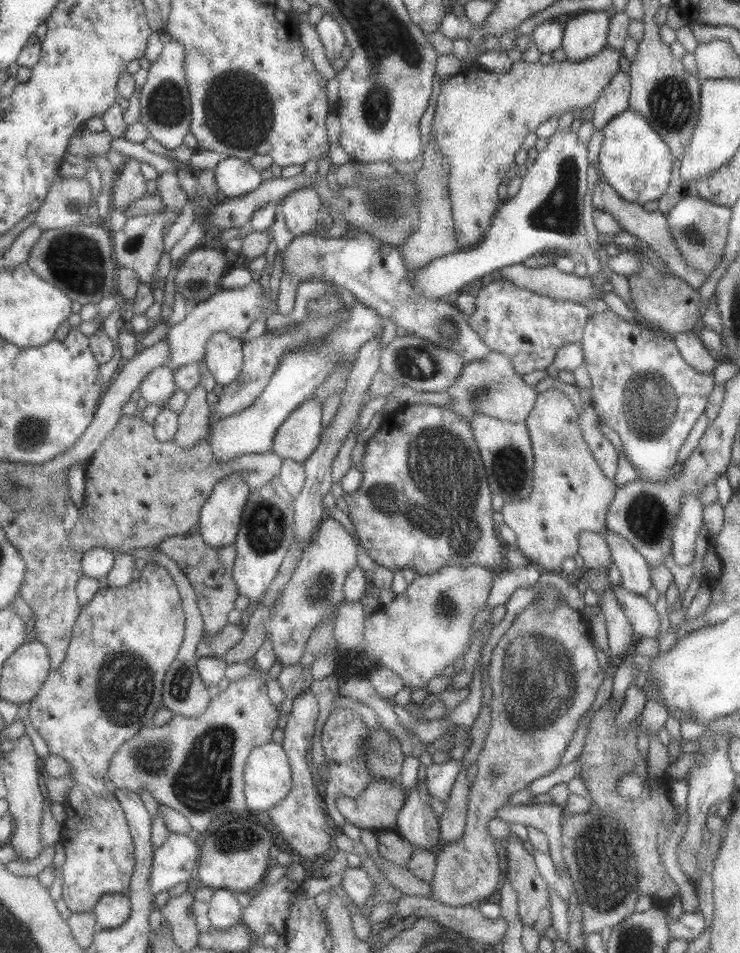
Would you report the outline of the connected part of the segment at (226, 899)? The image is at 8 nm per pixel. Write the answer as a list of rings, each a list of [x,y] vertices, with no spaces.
[[[217,889],[210,903],[209,915],[217,929],[229,929],[242,922],[245,908],[235,891]]]

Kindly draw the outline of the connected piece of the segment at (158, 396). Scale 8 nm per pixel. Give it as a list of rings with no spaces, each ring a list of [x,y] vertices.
[[[164,365],[152,371],[146,379],[142,381],[141,396],[145,398],[149,405],[162,404],[168,406],[169,400],[174,396],[177,385],[177,376],[173,368]]]

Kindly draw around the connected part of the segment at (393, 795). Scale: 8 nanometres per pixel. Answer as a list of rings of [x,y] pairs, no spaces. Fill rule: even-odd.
[[[374,778],[360,798],[341,796],[338,801],[339,809],[350,823],[361,829],[396,830],[400,811],[404,808],[409,794],[400,783],[401,781]]]

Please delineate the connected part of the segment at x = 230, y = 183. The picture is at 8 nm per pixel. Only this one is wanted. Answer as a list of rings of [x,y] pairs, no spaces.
[[[225,157],[215,173],[219,189],[229,199],[254,192],[266,182],[261,169],[256,168],[249,159]]]

